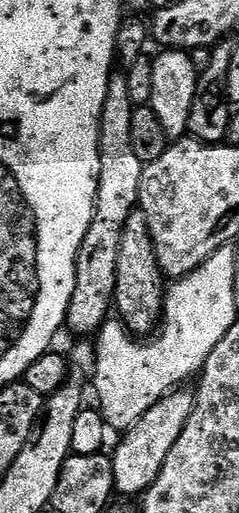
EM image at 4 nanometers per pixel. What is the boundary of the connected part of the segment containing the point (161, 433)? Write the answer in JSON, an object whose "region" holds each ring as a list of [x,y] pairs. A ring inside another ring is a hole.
{"region":[[[177,388],[167,394],[146,416],[142,416],[129,430],[123,431],[116,451],[111,451],[110,457],[114,464],[114,484],[116,494],[143,495],[158,480],[158,472],[162,472],[162,464],[166,464],[166,456],[170,456],[170,448],[182,436],[182,428],[186,428],[186,420],[190,420],[190,412],[194,412],[195,393],[188,388]]]}

